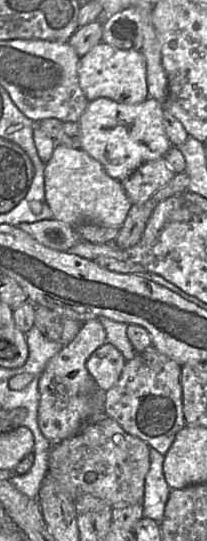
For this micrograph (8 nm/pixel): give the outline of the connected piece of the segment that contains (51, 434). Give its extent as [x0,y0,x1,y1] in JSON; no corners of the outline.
[38,318,107,444]

